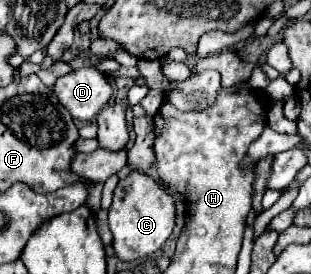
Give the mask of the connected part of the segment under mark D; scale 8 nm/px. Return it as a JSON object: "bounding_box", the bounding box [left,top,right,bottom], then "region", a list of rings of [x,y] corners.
{"bounding_box":[53,68,113,122],"region":[[[81,68],[59,76],[53,84],[53,92],[73,118],[89,122],[109,102],[113,88],[99,70]]]}

